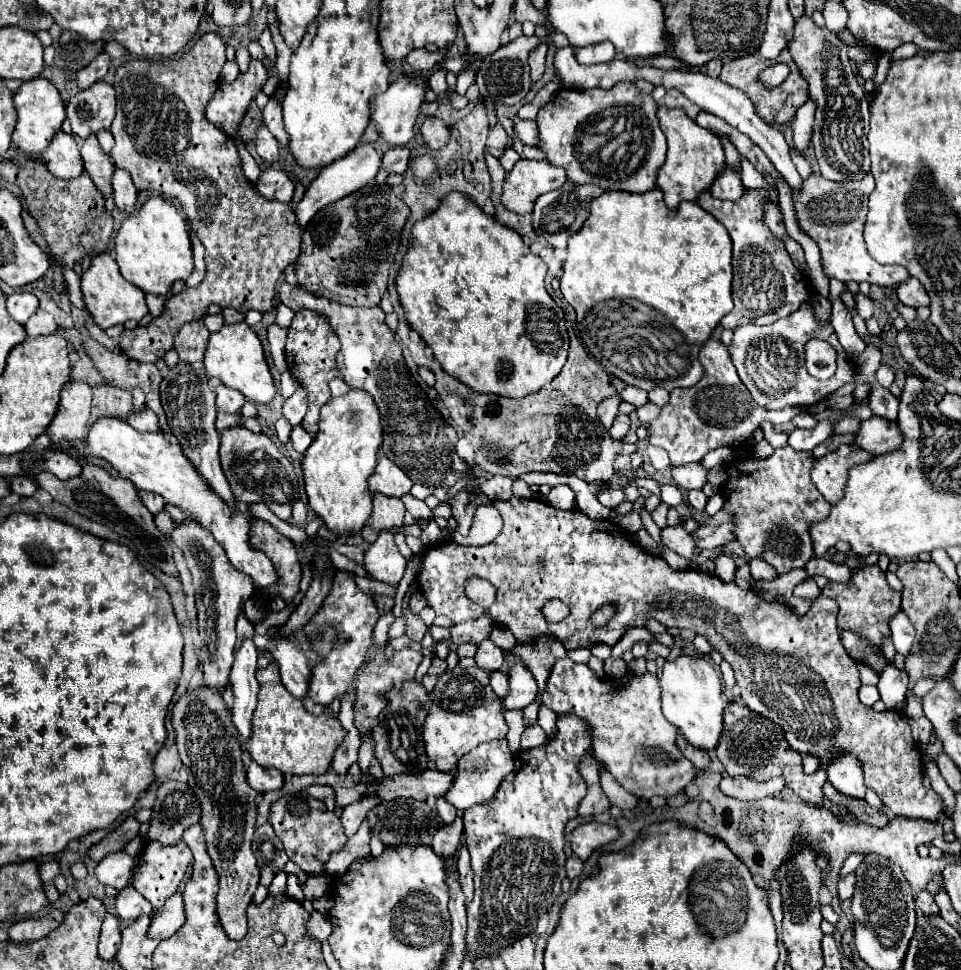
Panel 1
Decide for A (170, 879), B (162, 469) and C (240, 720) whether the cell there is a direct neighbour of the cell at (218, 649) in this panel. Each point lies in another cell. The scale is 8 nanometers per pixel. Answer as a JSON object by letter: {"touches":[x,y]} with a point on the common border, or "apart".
{"A":"apart","B":{"touches":[224,551]},"C":{"touches":[231,668]}}

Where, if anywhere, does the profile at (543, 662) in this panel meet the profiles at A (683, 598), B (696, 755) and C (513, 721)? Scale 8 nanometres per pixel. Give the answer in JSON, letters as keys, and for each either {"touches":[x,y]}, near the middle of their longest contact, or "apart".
{"A":{"touches":[545,635]},"B":"apart","C":"apart"}

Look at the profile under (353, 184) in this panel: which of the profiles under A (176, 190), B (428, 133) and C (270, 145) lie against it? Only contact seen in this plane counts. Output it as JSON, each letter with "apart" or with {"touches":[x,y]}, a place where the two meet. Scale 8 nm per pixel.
{"A":{"touches":[296,218]},"B":"apart","C":"apart"}

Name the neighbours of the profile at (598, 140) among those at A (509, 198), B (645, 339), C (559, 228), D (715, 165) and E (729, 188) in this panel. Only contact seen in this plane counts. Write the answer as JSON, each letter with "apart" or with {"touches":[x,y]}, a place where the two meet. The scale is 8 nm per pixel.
{"A":{"touches":[559,166]},"B":{"touches":[628,191]},"C":{"touches":[586,182]},"D":{"touches":[665,143]},"E":"apart"}

